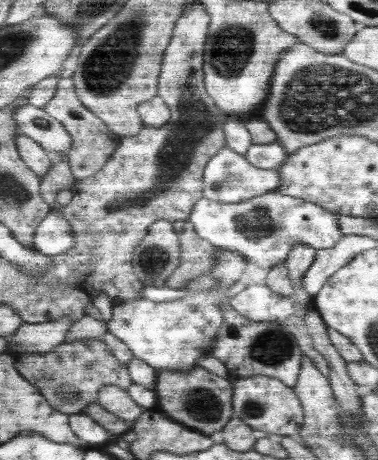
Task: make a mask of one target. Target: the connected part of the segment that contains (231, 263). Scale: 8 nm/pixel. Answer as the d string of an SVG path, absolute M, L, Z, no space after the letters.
M216 247L215 266L202 291L190 293L174 301L148 302L132 300L112 308L107 331L121 339L132 350L133 357L143 359L155 370L169 369L186 373L194 369L197 359L210 354L217 331L224 324L221 303L228 302L226 292L238 282L246 269L242 255Z

